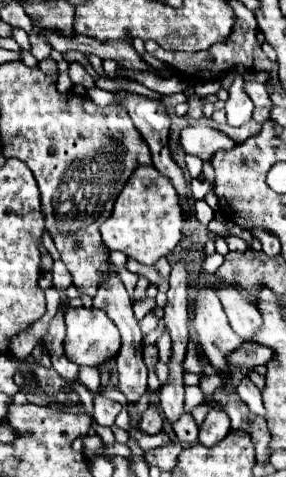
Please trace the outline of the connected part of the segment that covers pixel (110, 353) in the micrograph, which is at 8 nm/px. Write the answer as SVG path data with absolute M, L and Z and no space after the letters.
M69 308L65 312L65 326L65 356L79 366L99 366L119 352L121 338L117 326L109 320L109 316L105 316L105 312L99 312L97 308Z

